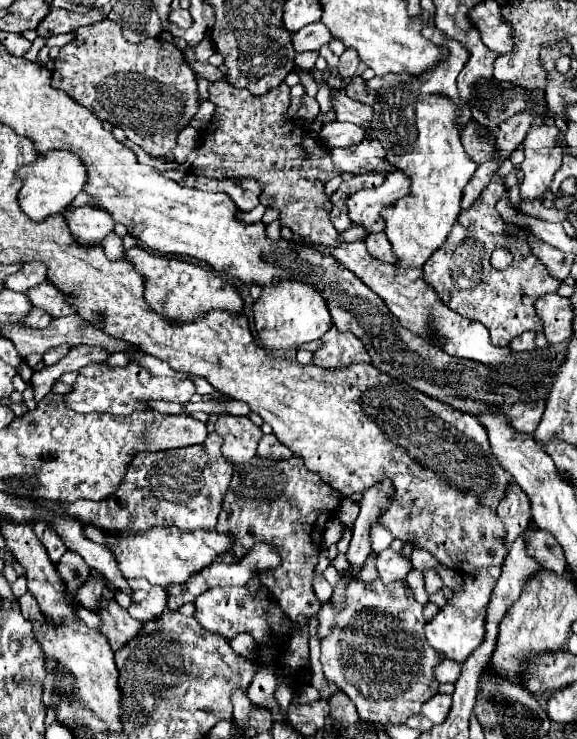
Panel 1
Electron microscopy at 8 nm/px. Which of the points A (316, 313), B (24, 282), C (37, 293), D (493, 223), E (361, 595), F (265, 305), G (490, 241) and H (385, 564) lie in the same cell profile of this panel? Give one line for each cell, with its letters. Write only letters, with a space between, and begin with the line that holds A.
A F
B
C
D G
E
H

